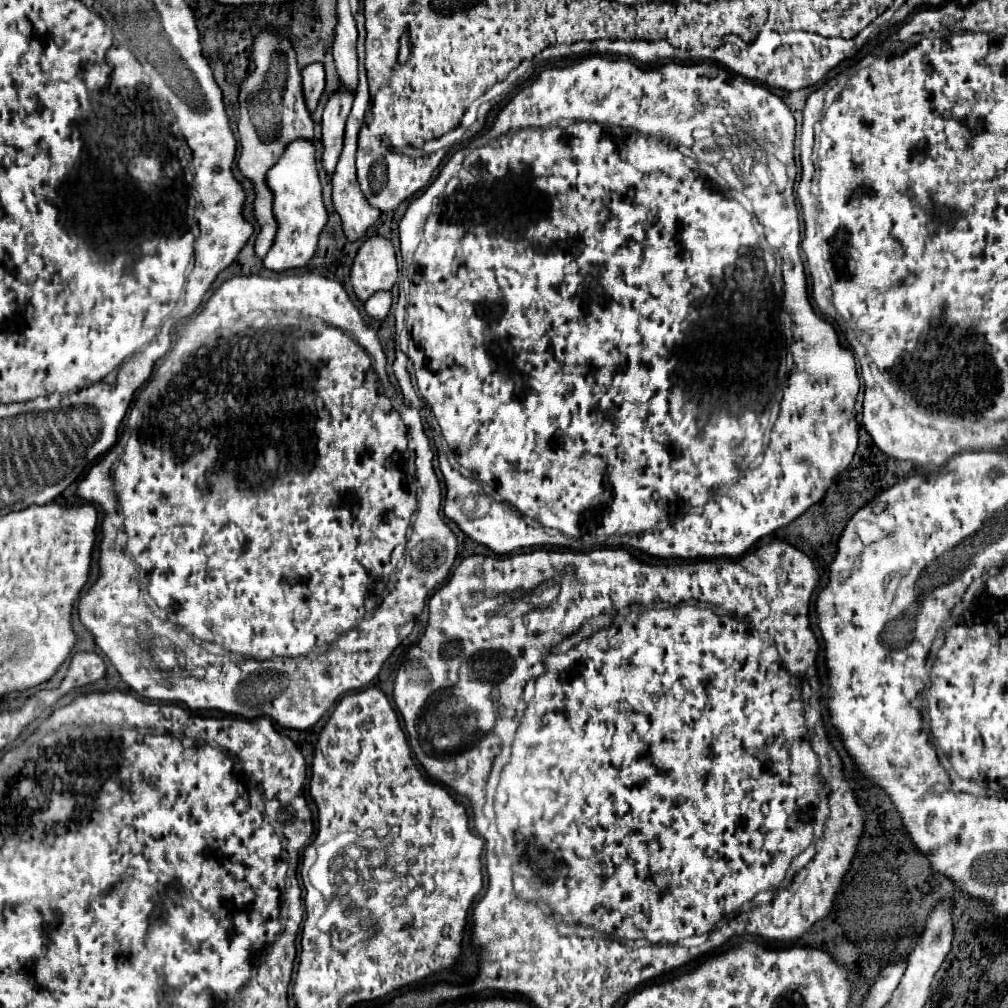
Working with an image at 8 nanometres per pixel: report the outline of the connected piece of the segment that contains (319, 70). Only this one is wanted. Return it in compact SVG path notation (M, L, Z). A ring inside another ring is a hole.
M311 63L307 67L303 67L301 71L303 77L303 93L307 99L307 107L313 113L315 105L323 93L325 87L325 71L323 71L323 63Z

